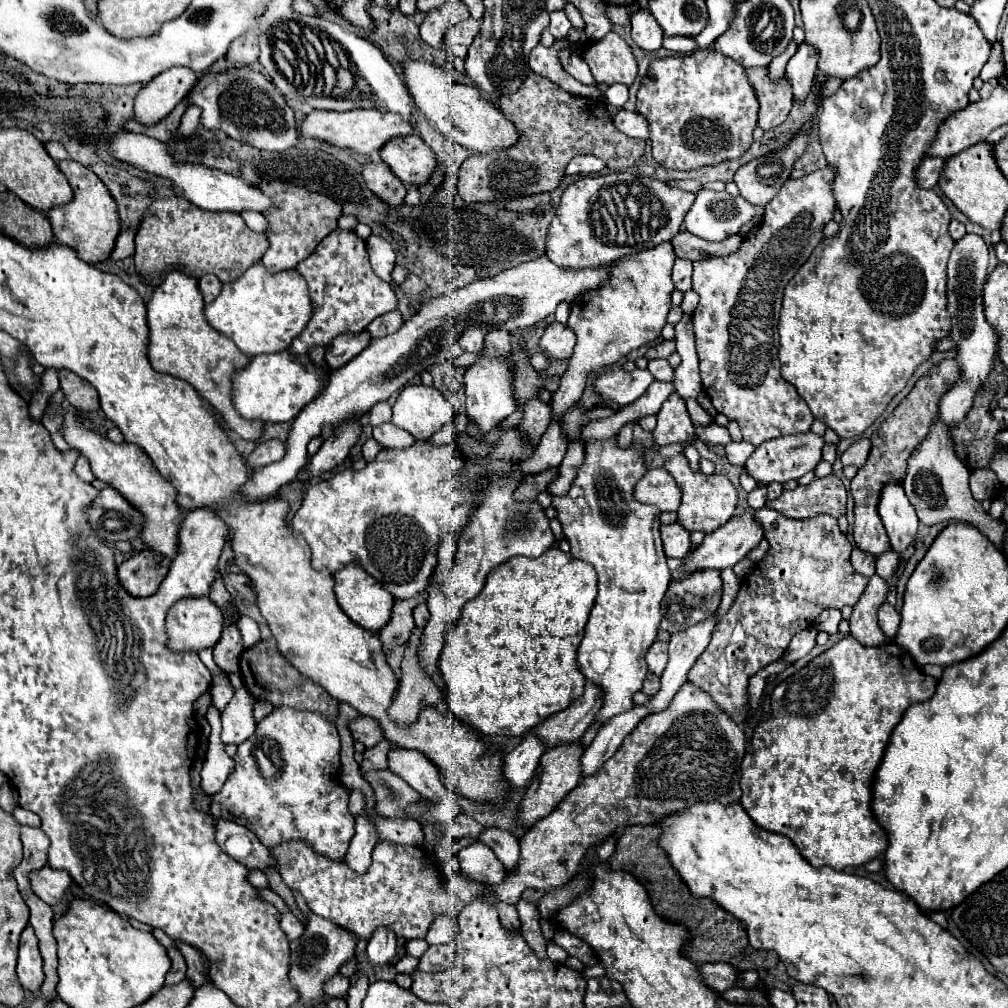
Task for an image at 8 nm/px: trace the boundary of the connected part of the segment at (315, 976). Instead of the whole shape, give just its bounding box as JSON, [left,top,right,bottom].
[290,914,358,1002]

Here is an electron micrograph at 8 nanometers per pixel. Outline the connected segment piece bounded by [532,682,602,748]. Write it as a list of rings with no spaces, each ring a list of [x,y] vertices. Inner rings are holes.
[[[586,682],[586,690],[580,698],[576,698],[564,712],[558,712],[556,716],[536,726],[532,734],[540,736],[548,744],[548,748],[554,748],[562,742],[574,742],[582,738],[582,734],[594,722],[600,706],[602,690],[592,682]]]

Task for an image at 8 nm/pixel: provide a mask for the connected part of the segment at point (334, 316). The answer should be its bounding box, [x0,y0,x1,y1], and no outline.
[288,228,398,356]

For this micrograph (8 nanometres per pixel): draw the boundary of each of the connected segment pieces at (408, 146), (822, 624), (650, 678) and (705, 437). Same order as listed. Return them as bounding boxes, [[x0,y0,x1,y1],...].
[[380,134,438,186],[816,608,842,636],[642,672,660,694],[696,424,732,444]]

